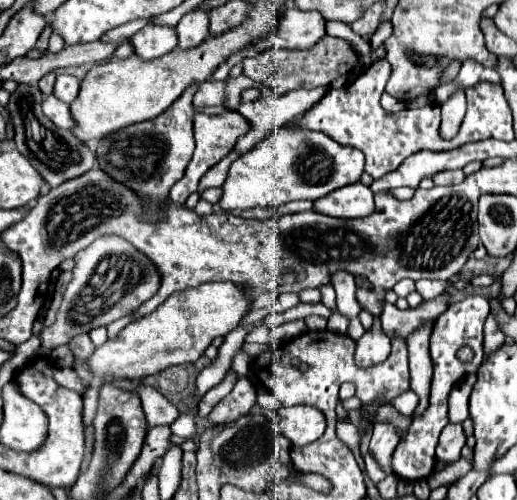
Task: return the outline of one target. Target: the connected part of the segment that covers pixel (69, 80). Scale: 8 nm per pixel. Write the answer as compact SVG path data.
M57 75L53 95L65 103L71 103L79 93L79 79L73 75Z

